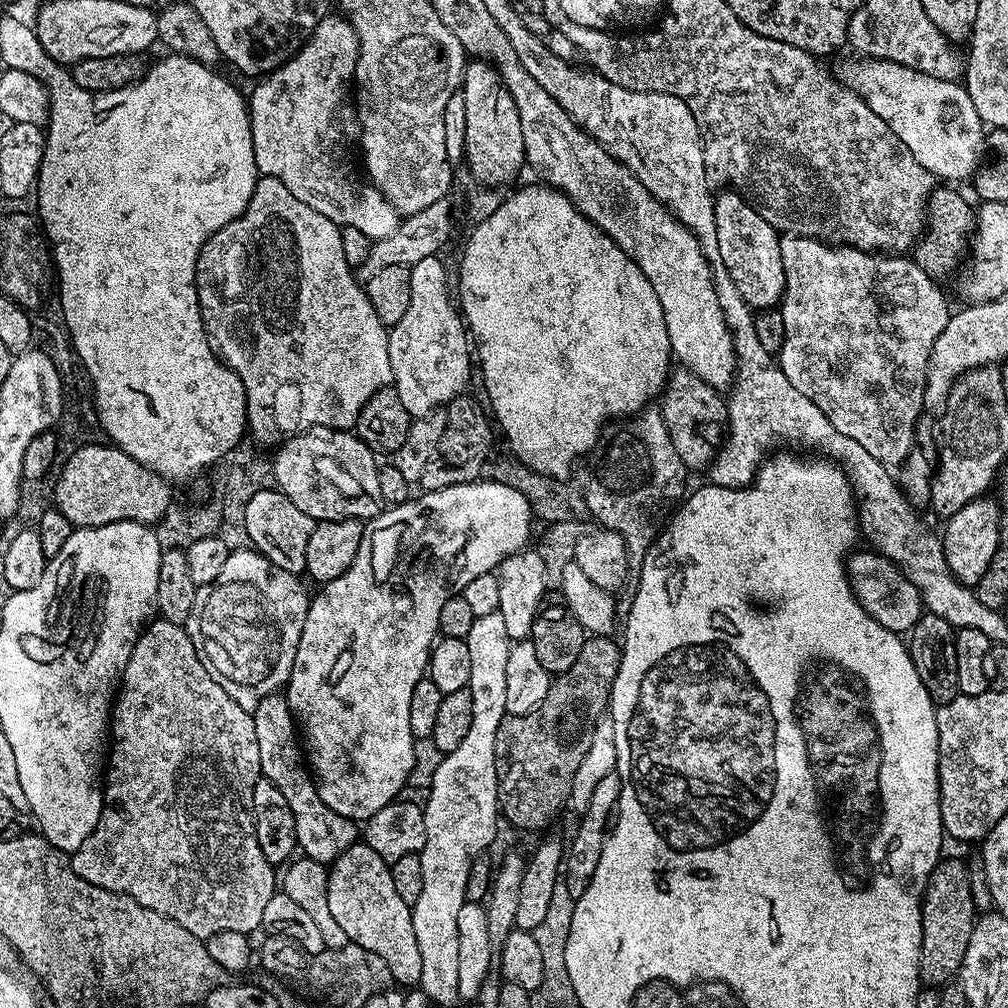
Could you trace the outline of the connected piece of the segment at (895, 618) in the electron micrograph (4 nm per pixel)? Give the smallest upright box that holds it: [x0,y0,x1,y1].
[846,550,926,634]

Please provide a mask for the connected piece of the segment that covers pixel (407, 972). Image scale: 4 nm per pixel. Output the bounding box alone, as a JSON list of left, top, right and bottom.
[328,844,422,985]

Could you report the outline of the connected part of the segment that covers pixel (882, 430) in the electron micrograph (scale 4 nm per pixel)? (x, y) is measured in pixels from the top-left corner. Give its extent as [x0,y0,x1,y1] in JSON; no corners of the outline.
[778,234,950,466]

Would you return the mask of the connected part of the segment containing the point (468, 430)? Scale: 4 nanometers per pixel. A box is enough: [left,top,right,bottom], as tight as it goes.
[418,394,494,491]

